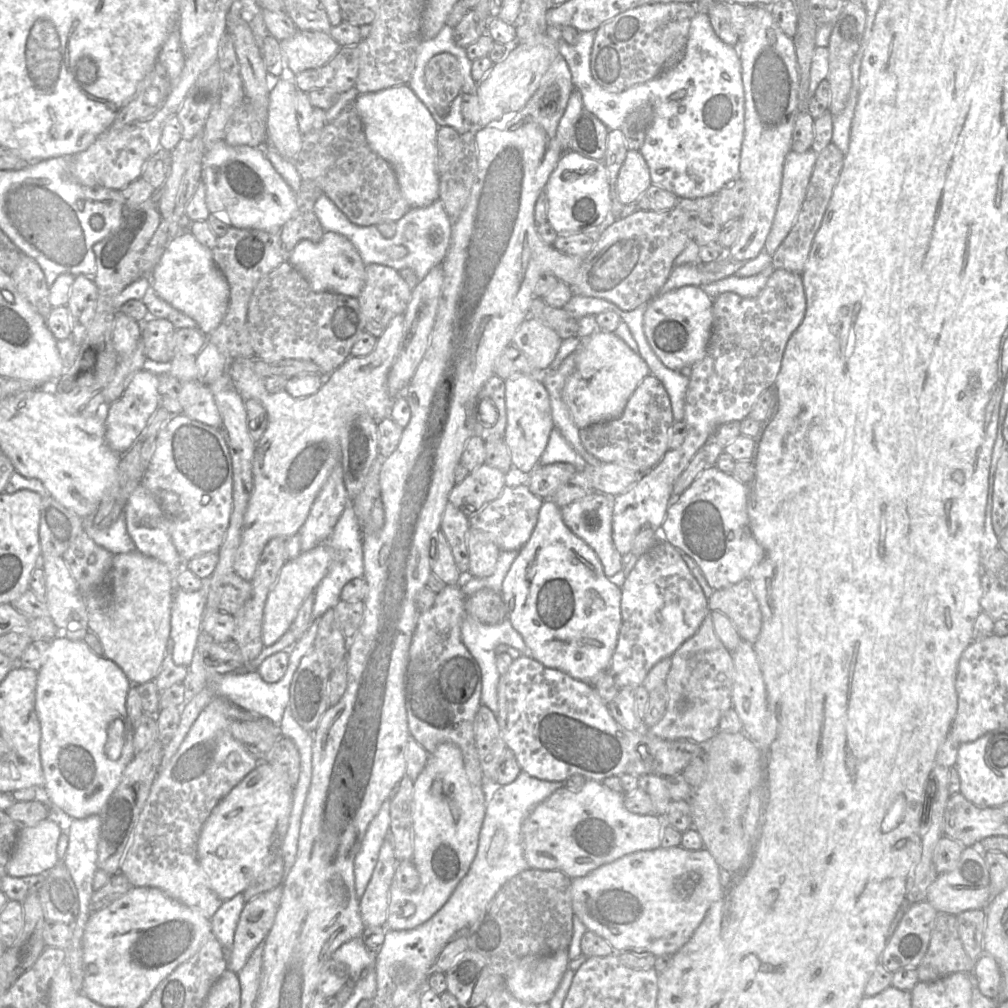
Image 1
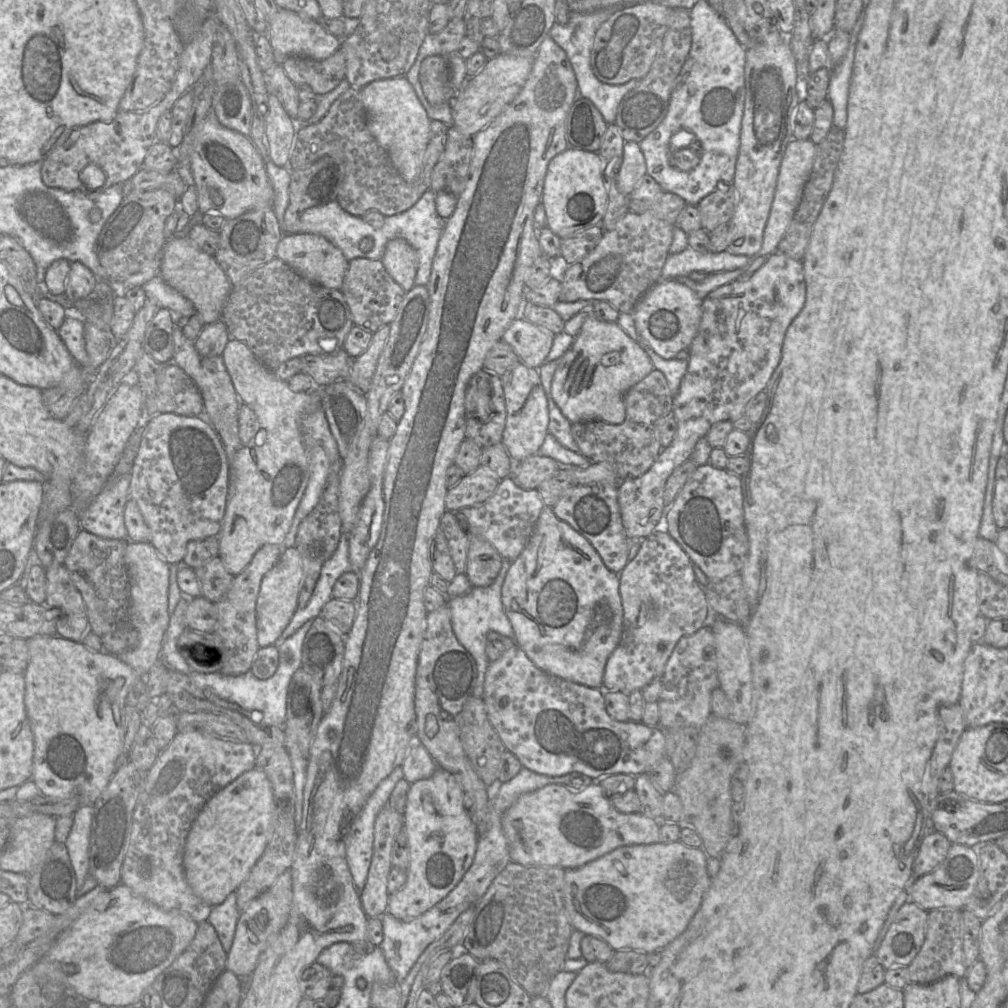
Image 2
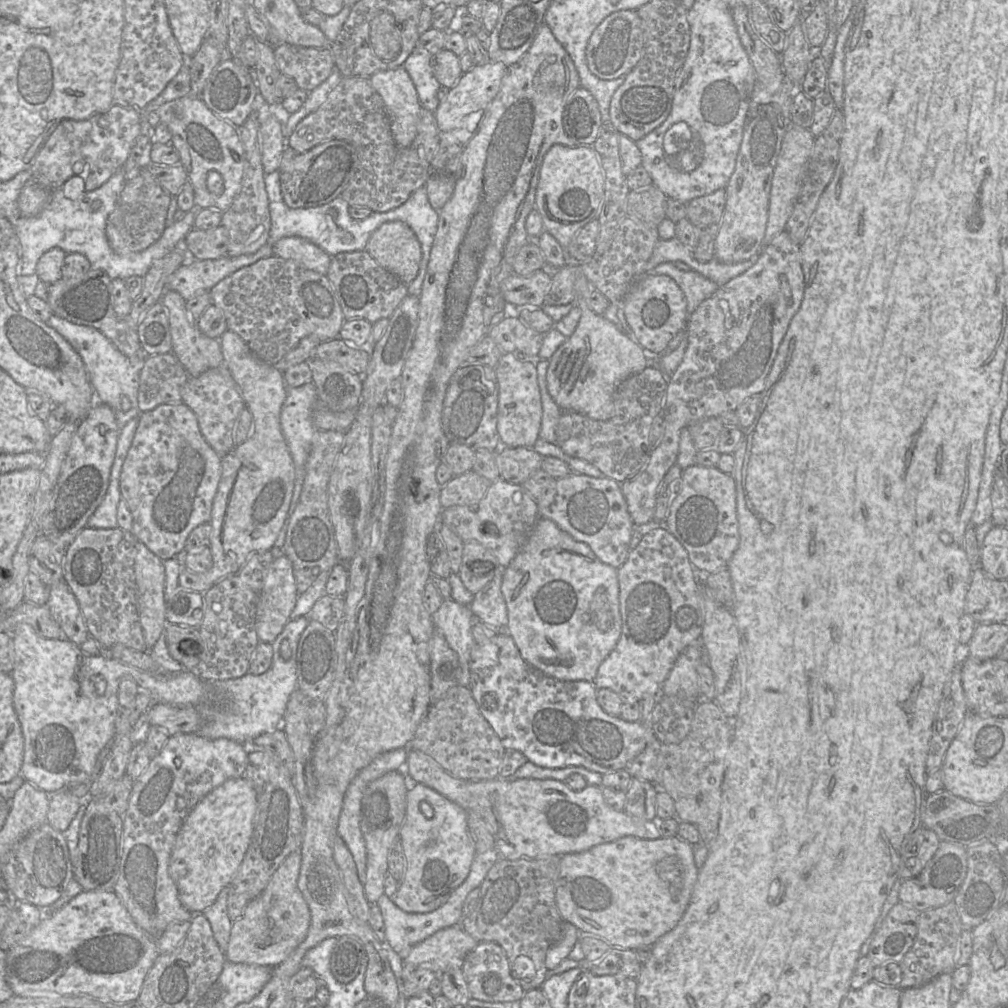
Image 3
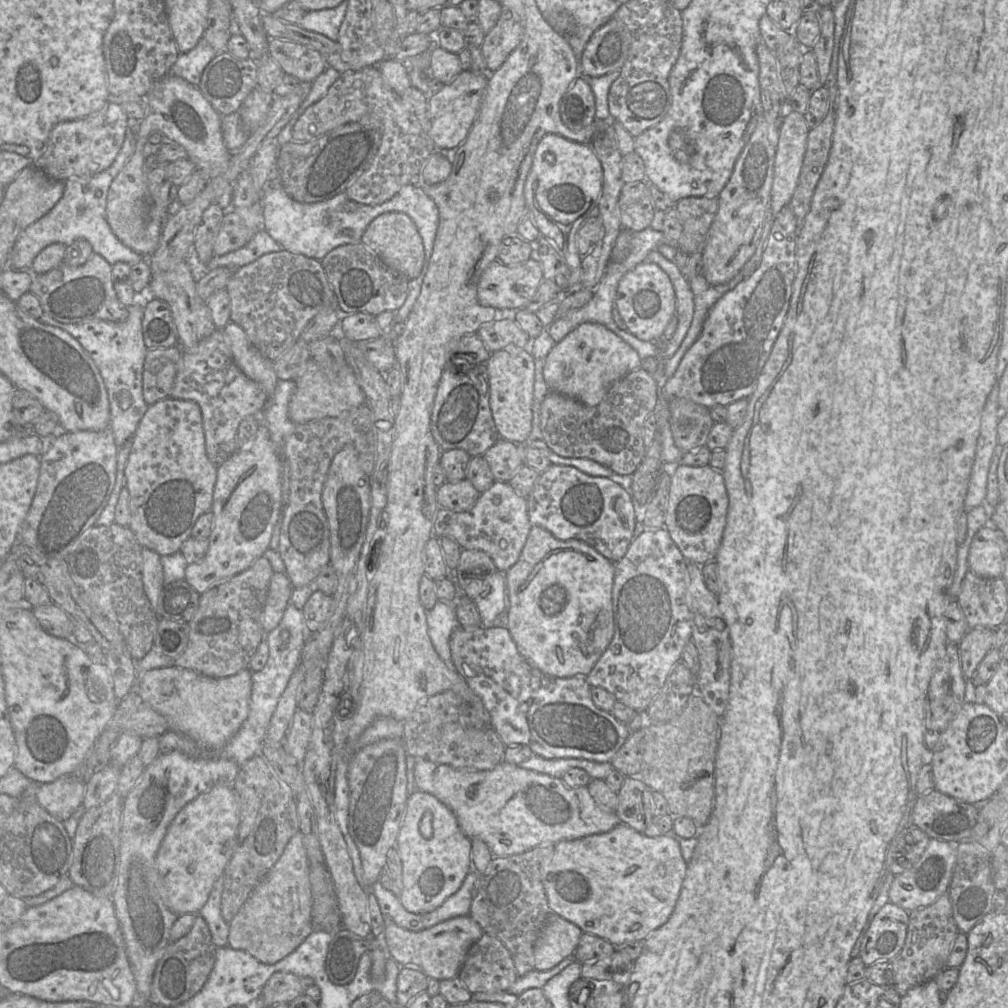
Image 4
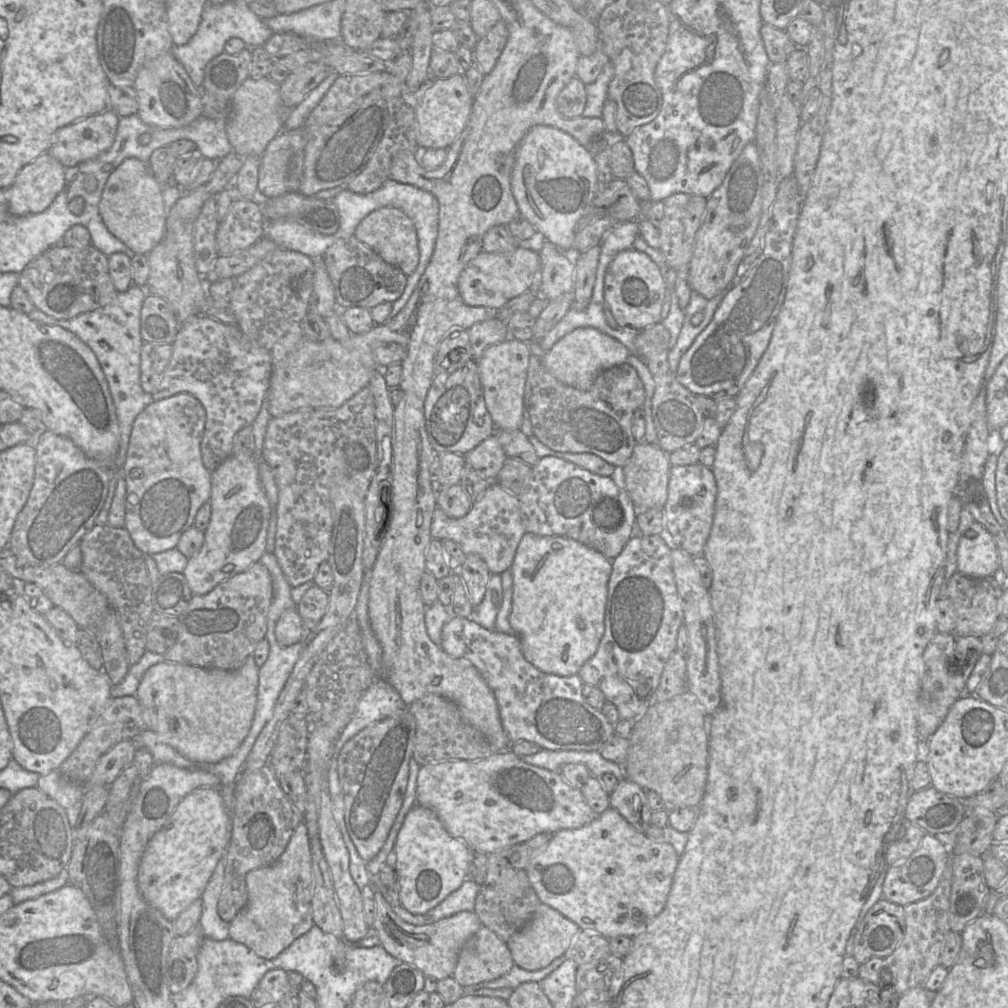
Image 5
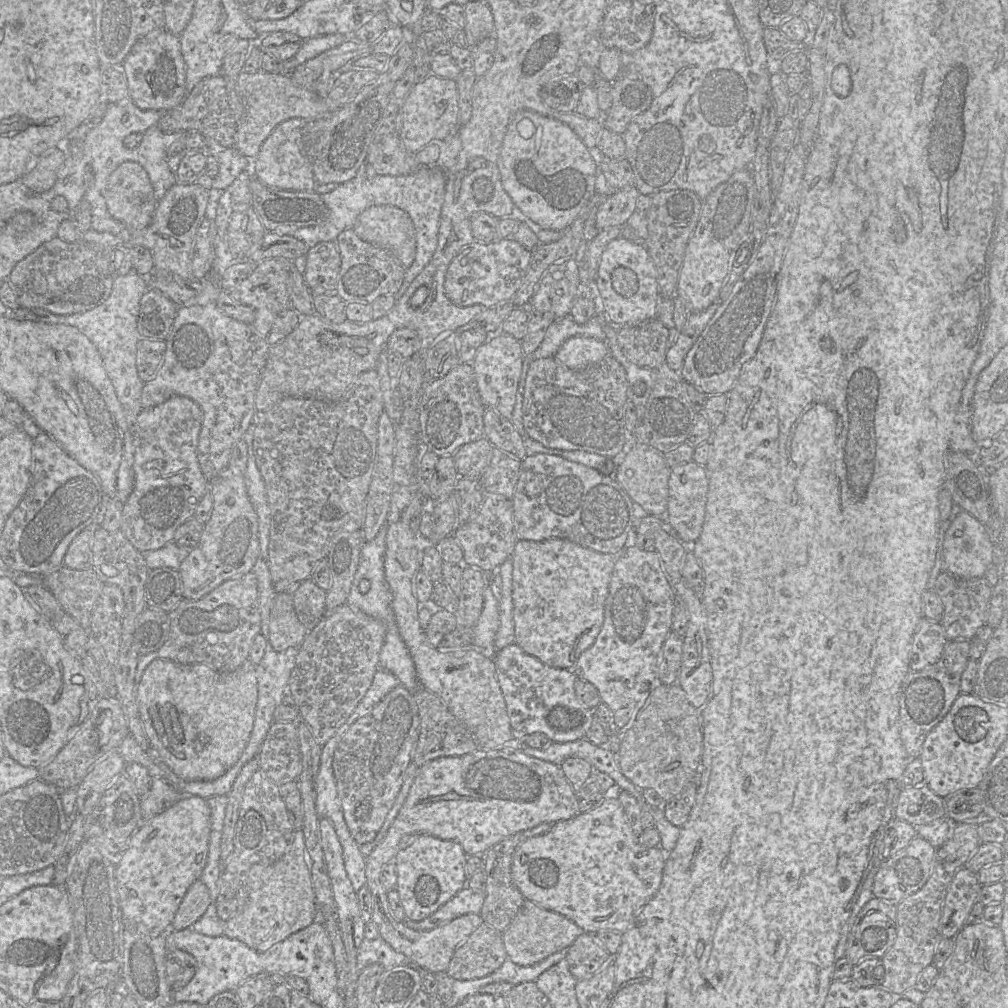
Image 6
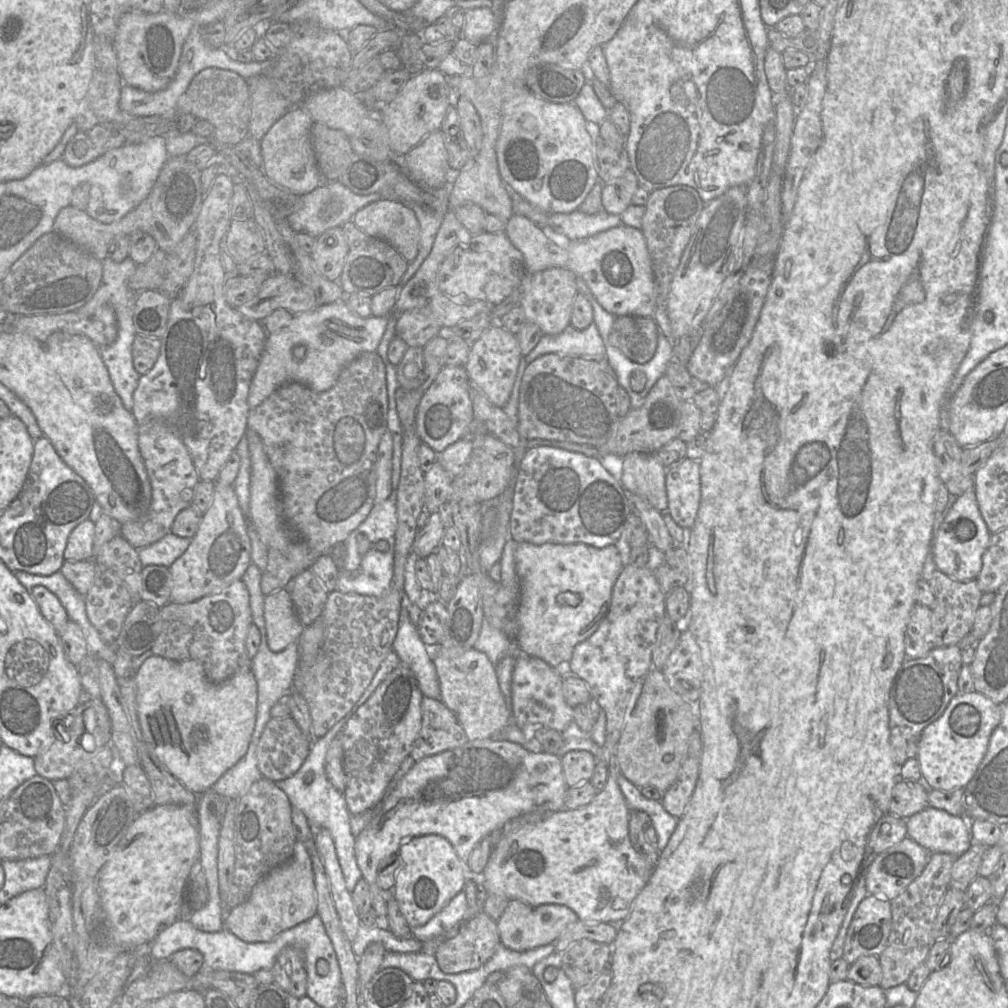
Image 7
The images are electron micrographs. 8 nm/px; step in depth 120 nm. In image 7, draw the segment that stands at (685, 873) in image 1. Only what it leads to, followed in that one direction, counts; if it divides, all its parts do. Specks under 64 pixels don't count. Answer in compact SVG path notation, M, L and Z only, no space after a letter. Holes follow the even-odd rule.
M603 748L602 759L607 763L609 777L606 786L603 790L598 791L593 800L580 808L576 809L562 809L556 812L549 813L547 818L541 822L526 825L516 832L513 832L503 838L499 844L494 848L489 861L479 876L480 882L484 885L489 893L506 896L511 900L521 900L532 906L539 906L542 904L561 904L571 908L578 916L579 920L584 922L604 922L614 925L619 925L629 915L632 904L637 895L648 883L653 868L650 863L633 847L629 836L629 817L632 810L623 795L618 784L617 777L621 774L619 764L617 761L616 748Z

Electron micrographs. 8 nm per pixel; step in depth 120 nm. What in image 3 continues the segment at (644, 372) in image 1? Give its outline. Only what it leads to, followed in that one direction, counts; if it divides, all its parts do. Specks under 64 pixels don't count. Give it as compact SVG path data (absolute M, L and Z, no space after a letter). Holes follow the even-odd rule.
M578 274L573 305L581 309L581 317L573 334L549 359L547 388L562 411L575 411L594 420L606 421L614 415L613 393L616 387L626 378L642 372L648 361L638 343L590 308L588 299L592 290L585 275Z

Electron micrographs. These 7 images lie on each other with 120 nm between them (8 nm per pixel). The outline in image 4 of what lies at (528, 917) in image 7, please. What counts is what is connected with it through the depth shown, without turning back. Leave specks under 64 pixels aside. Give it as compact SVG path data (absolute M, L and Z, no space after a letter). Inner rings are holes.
M551 912L534 945L534 970L550 970L560 963L564 958L574 955L582 933L583 931L576 924L557 915L554 912Z

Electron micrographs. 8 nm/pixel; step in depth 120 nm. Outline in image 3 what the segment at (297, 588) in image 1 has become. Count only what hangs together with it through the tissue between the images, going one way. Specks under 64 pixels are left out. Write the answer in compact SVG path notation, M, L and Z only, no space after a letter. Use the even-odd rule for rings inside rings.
M286 555L274 559L257 603L256 632L260 642L272 644L282 632L298 595L291 561Z

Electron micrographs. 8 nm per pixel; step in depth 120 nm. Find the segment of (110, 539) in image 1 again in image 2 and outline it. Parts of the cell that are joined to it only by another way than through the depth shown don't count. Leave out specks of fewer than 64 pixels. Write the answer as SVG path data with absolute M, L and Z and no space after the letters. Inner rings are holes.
M130 473L111 474L102 491L79 514L82 530L100 538L128 540L124 510L129 501Z

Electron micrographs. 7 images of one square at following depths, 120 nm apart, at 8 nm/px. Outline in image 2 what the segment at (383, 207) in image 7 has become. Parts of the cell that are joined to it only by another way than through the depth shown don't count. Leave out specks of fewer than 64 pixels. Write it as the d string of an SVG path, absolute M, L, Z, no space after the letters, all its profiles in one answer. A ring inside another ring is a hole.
M404 239L390 240L386 245L381 262L387 273L405 292L415 286L418 256Z

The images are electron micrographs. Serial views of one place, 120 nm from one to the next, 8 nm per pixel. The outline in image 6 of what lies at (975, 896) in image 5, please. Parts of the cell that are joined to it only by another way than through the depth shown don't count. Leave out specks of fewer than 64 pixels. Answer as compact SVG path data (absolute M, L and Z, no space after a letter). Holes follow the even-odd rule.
M960 868L949 888L942 908L941 934L954 939L965 926L972 907L979 900L982 884L977 873Z

